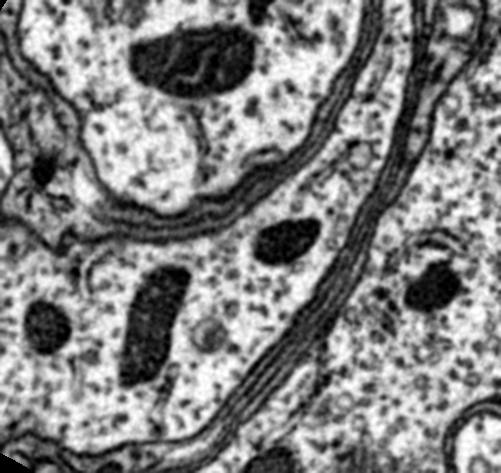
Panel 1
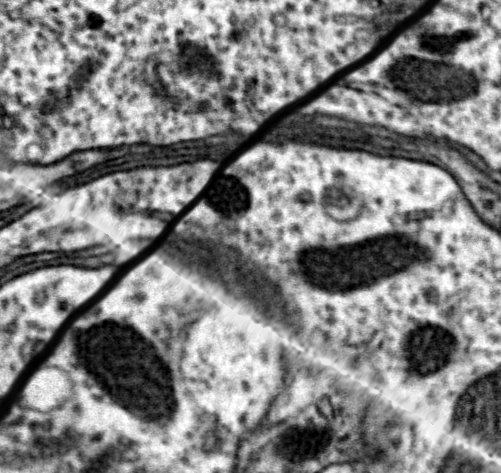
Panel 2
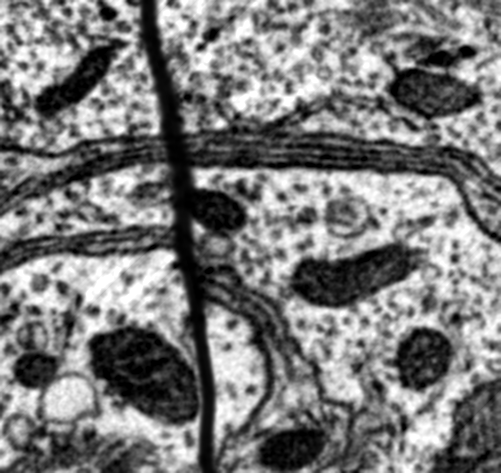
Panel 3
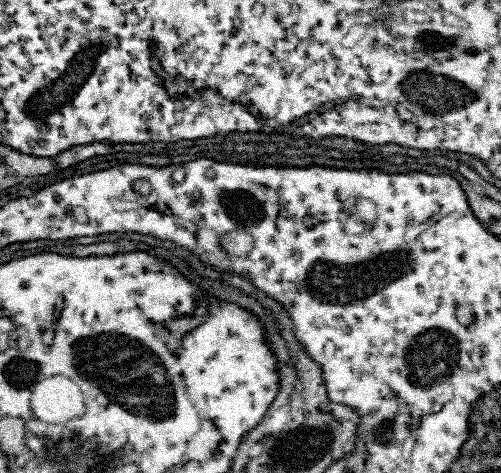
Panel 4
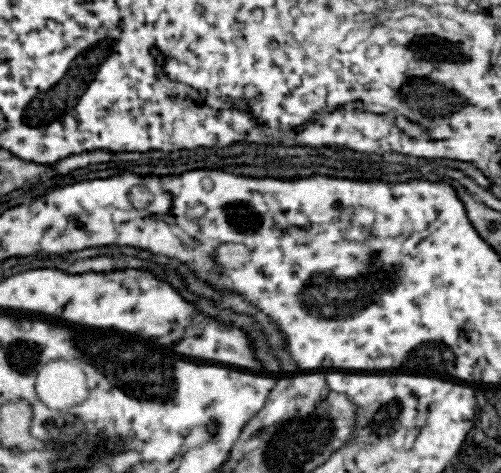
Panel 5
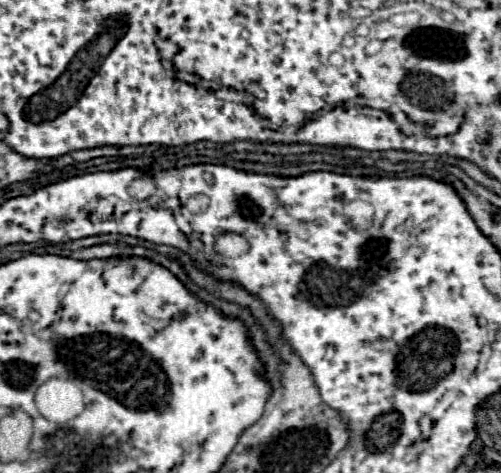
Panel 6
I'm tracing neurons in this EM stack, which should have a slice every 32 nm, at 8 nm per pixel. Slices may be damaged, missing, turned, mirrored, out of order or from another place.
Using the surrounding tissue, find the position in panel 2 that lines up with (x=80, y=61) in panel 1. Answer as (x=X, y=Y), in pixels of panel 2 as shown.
(x=197, y=471)

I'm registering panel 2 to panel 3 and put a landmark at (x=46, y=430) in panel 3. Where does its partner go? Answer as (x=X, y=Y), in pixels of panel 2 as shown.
(x=26, y=419)

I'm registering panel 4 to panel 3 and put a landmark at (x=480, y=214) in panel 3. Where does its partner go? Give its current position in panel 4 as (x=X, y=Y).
(x=484, y=213)

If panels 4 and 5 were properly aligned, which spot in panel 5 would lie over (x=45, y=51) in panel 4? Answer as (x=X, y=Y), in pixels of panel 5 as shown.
(x=44, y=56)

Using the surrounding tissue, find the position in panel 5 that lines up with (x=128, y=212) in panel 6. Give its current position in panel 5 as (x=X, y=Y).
(x=126, y=222)

